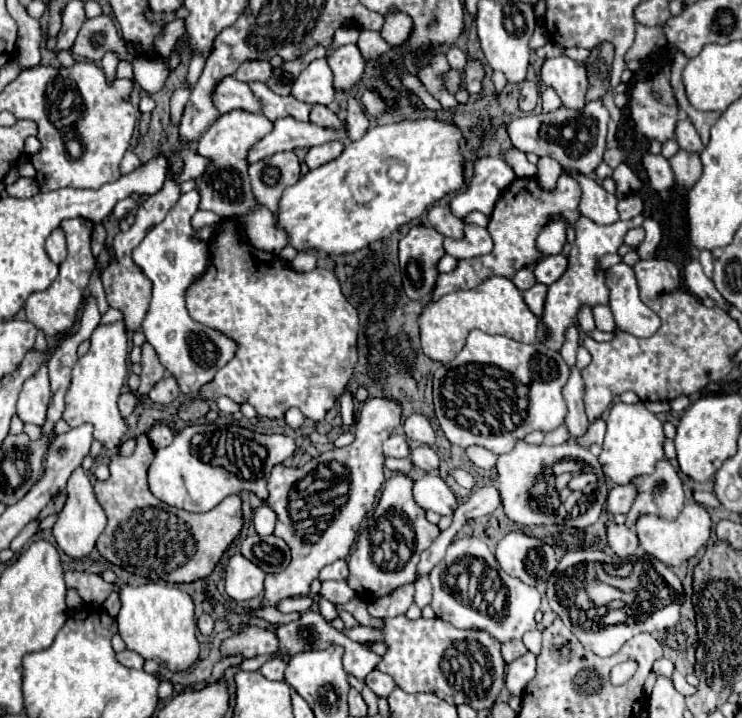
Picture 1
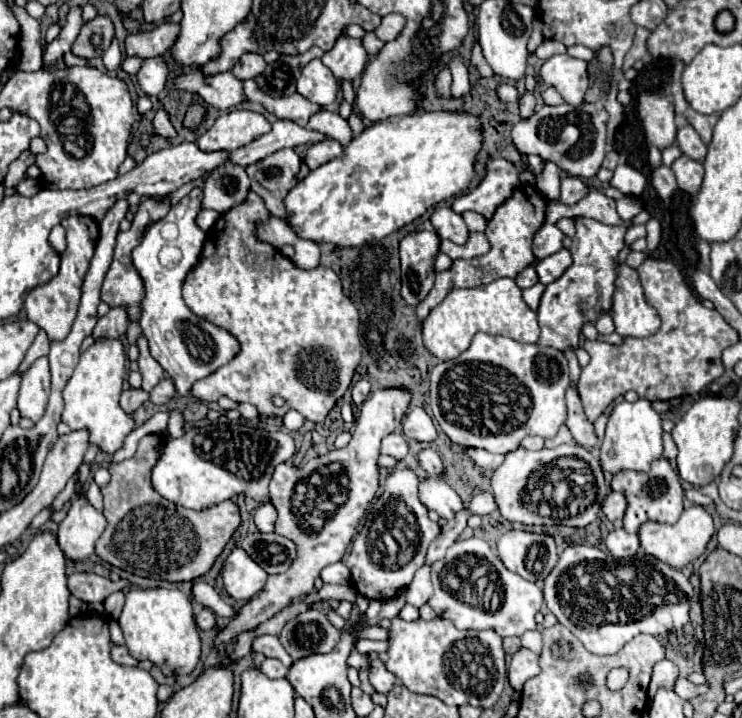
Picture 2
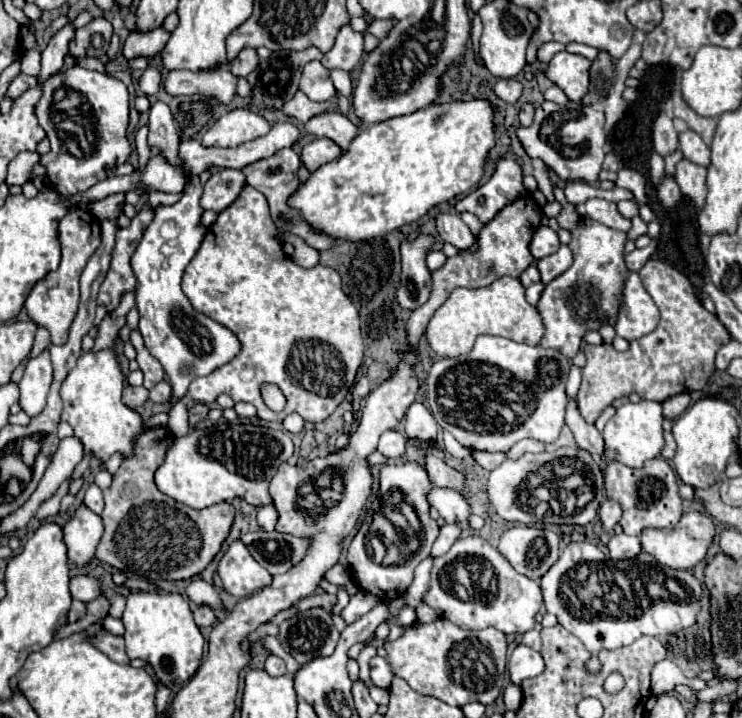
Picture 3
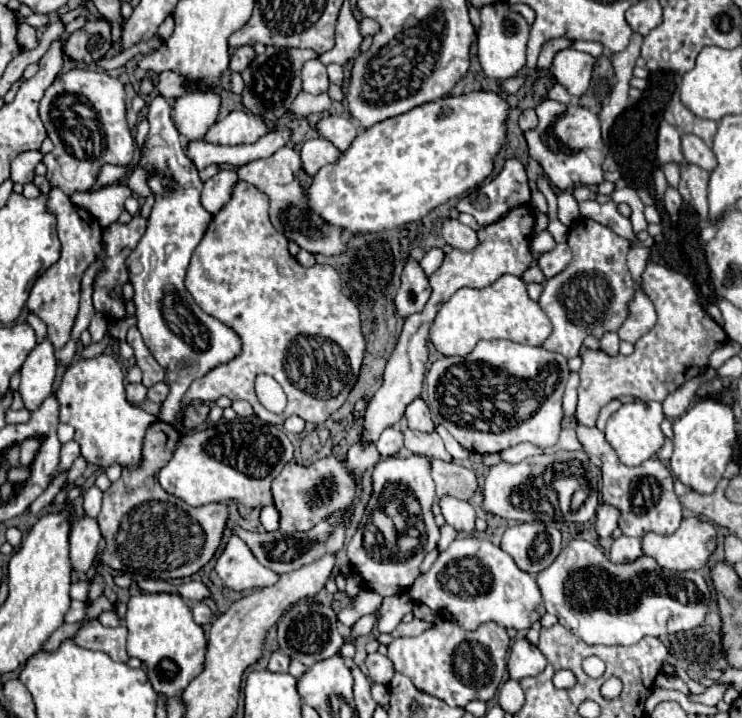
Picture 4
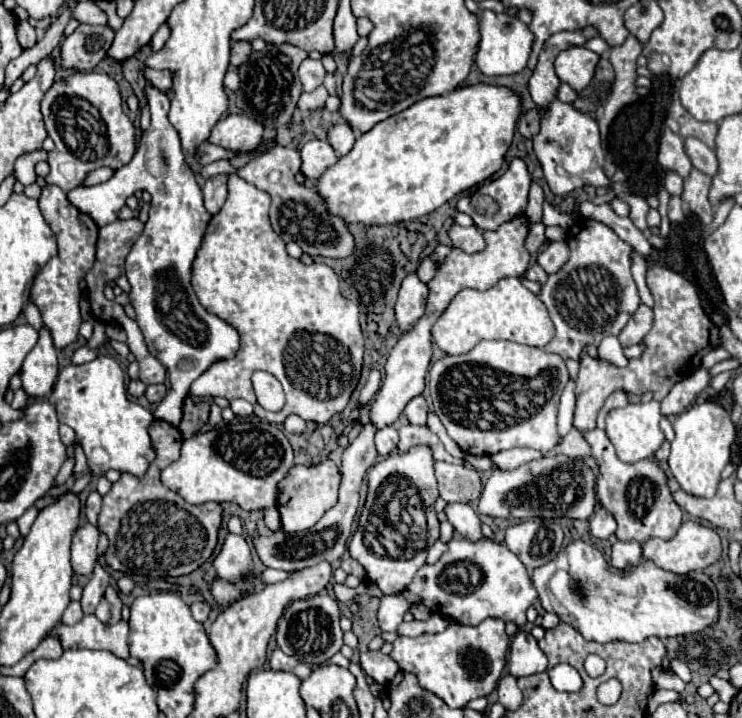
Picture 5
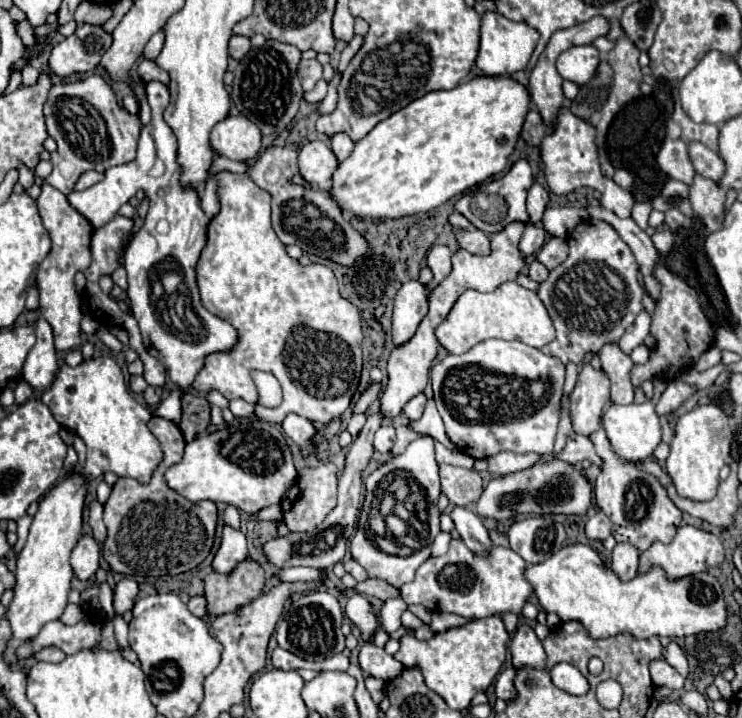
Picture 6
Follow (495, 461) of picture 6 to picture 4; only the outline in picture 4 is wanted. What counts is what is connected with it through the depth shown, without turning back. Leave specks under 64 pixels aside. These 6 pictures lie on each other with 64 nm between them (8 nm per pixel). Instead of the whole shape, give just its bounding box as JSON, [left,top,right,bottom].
[500,444,542,464]

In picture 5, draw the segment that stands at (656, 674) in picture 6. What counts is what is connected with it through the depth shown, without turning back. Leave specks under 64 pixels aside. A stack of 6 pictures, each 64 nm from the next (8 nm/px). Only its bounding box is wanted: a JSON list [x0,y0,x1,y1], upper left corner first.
[652,666,686,692]

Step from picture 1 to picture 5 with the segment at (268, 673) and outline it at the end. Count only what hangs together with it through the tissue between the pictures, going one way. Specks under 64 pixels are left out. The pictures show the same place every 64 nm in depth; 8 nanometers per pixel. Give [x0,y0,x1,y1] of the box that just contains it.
[270,648,300,670]

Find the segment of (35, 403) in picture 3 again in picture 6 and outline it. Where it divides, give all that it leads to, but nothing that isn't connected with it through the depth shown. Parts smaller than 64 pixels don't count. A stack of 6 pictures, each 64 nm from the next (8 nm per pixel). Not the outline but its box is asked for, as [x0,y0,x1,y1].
[22,316,58,390]

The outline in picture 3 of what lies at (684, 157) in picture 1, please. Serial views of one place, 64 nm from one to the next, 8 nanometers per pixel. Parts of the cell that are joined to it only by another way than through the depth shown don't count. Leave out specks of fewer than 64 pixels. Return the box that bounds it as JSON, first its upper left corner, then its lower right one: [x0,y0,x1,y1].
[676,160,706,210]

